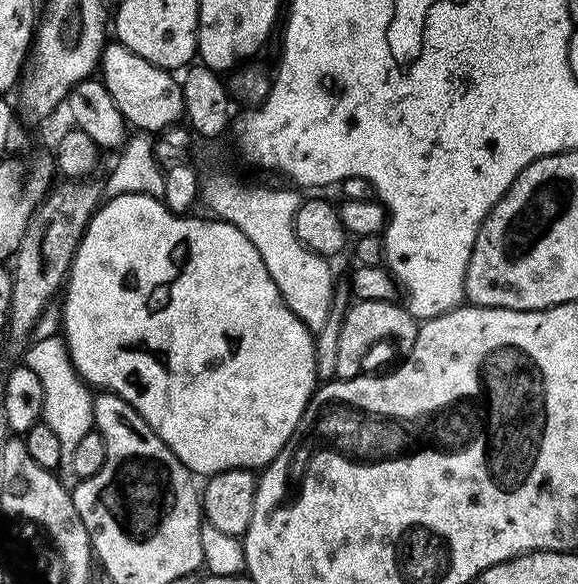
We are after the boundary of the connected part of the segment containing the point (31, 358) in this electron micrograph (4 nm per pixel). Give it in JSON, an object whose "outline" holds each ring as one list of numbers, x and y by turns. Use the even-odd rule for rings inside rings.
{"outline":[[57,334,43,339,35,338,29,347,30,352,24,359,25,366,30,367,44,385,42,419,56,432,56,437,60,440,62,462,68,465,77,443,94,429,94,395,71,362,70,351,63,338]]}

